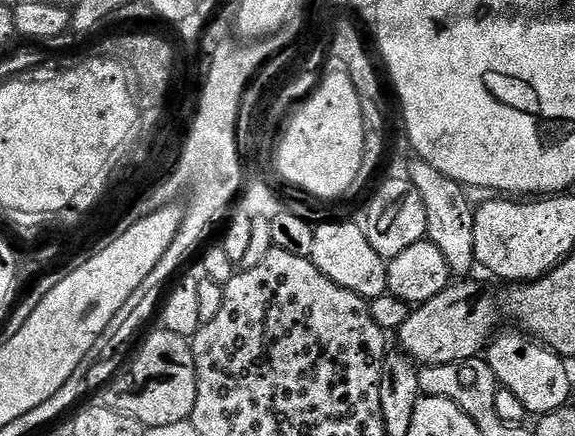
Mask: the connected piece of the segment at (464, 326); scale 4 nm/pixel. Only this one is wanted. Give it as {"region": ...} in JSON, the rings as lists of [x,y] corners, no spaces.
{"region":[[[466,278],[461,282],[451,282],[444,291],[436,294],[436,298],[424,302],[411,311],[408,322],[404,322],[404,326],[396,333],[396,339],[402,343],[401,351],[411,360],[422,366],[459,364],[461,360],[475,359],[489,345],[499,327],[498,304],[480,285],[473,284],[472,281],[473,279]]]}

